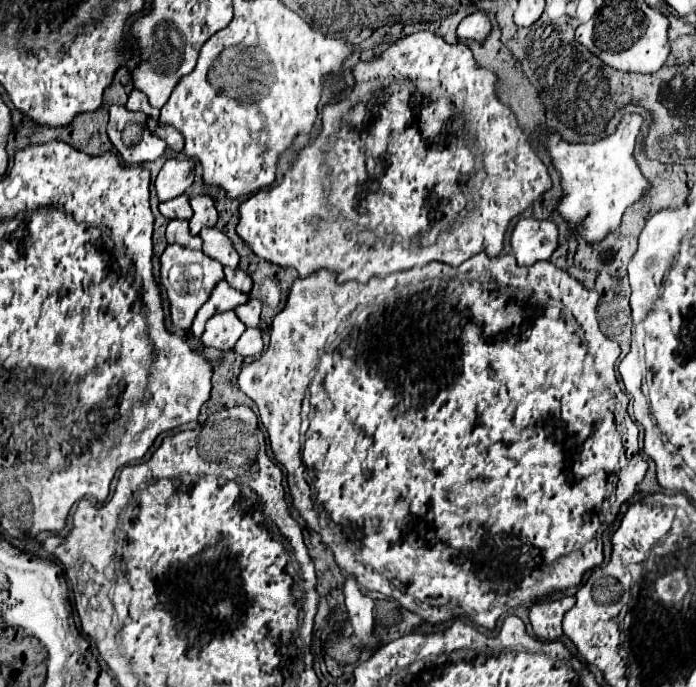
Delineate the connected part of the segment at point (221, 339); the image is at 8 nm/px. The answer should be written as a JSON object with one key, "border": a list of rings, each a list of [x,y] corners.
{"border":[[[225,311],[207,321],[207,329],[201,341],[205,347],[227,351],[227,349],[233,349],[233,345],[243,335],[243,331],[245,331],[245,325],[237,319],[235,311]]]}

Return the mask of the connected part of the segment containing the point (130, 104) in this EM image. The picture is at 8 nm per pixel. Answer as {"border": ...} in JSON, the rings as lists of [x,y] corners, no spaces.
{"border":[[[139,89],[131,91],[131,95],[129,95],[127,103],[125,103],[125,109],[129,109],[129,111],[143,111],[147,117],[153,117],[153,119],[159,117],[159,109],[151,107],[147,97],[145,97],[145,93],[139,91]]]}

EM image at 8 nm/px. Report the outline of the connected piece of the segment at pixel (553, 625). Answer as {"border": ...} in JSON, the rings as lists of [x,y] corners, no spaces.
{"border":[[[561,597],[555,601],[539,601],[533,605],[529,619],[533,633],[541,641],[557,641],[563,637],[561,621],[565,613],[575,605],[575,597]]]}

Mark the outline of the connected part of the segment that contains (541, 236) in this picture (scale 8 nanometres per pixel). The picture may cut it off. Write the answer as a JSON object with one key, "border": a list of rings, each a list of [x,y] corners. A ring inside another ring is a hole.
{"border":[[[519,219],[511,233],[511,249],[519,265],[549,259],[557,247],[557,225],[553,221]]]}

